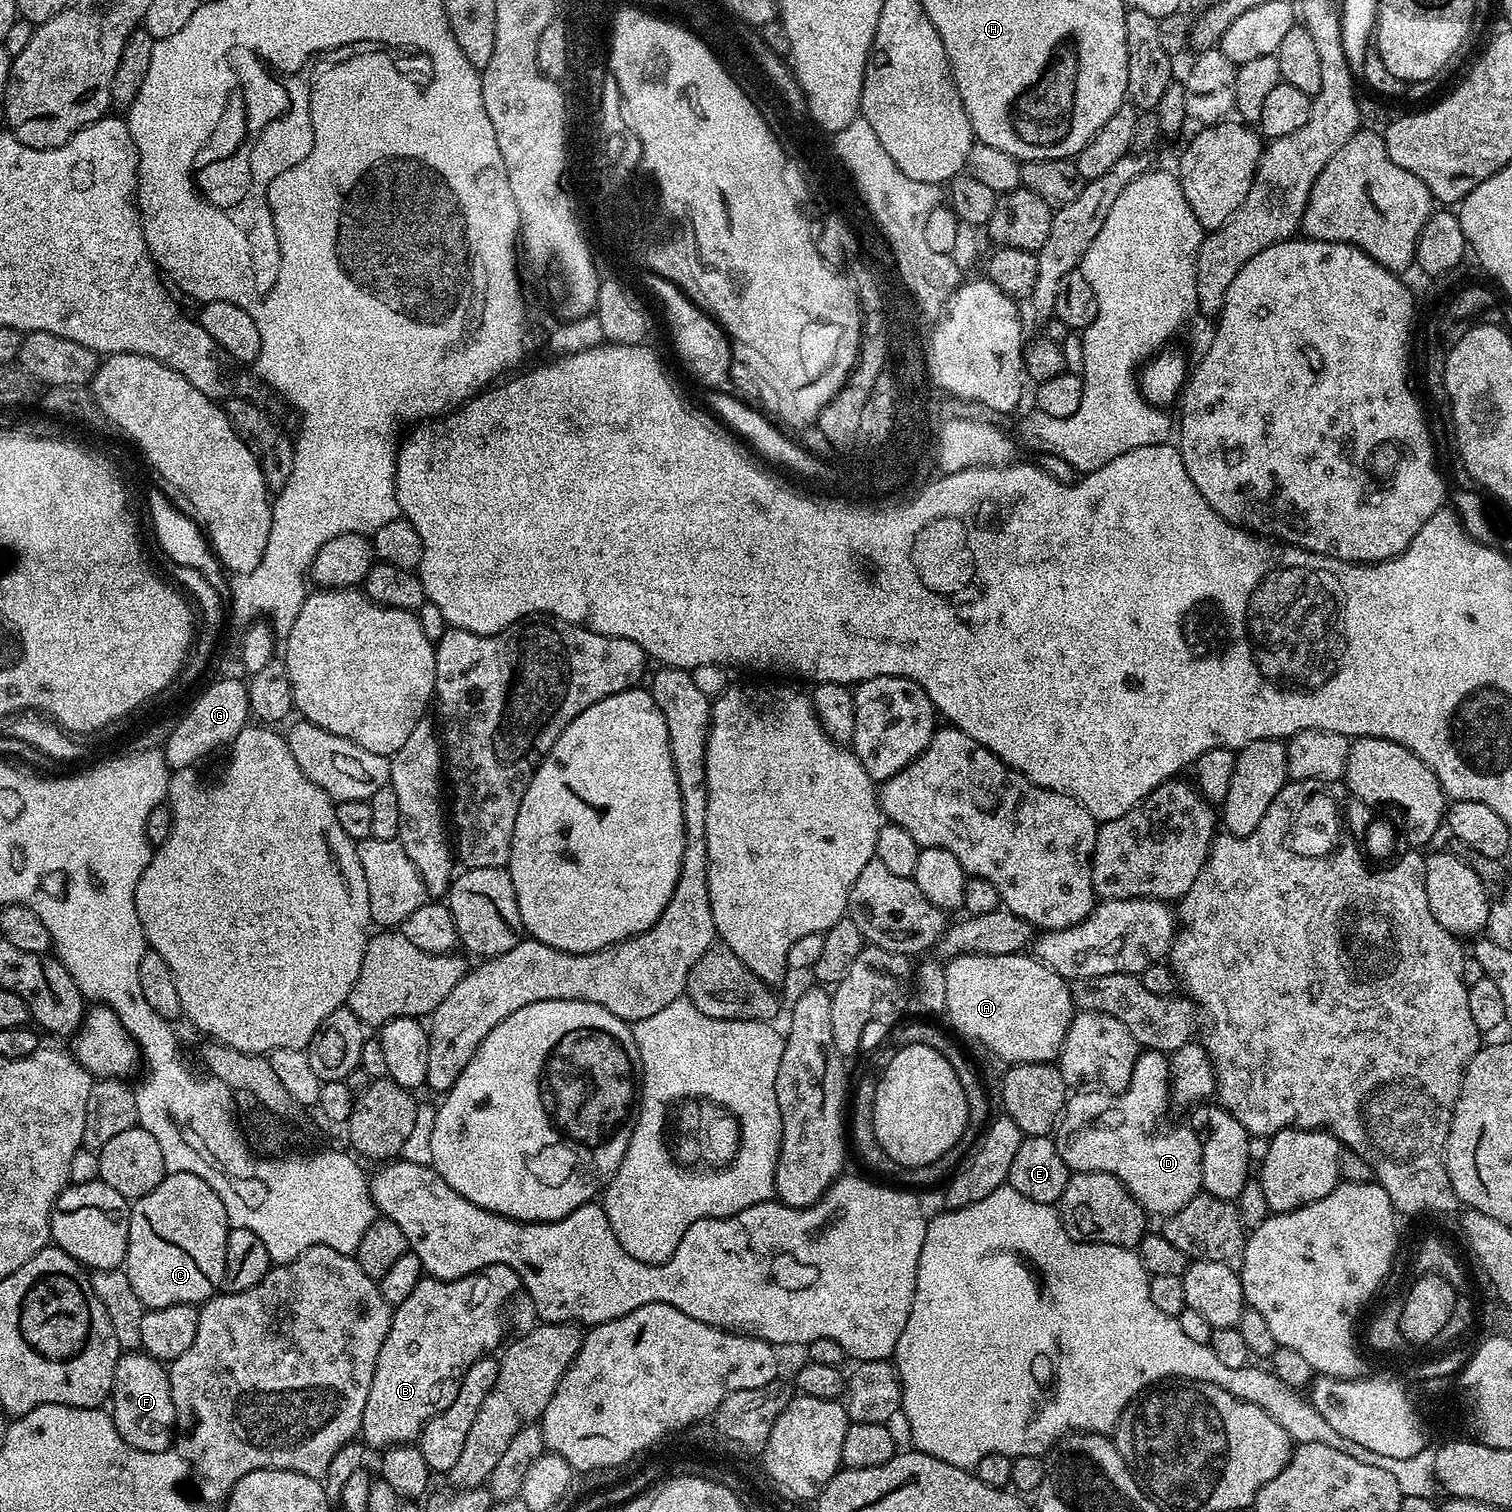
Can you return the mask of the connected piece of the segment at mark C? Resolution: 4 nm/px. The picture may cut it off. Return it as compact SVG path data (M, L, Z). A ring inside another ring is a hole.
M169 1172L162 1182L158 1182L158 1186L154 1186L154 1190L150 1190L150 1194L146 1194L134 1201L128 1213L128 1249L126 1250L126 1258L122 1267L128 1273L130 1286L134 1286L134 1294L138 1294L138 1298L144 1303L145 1309L174 1306L175 1304L194 1304L199 1306L204 1301L211 1300L213 1296L217 1295L221 1291L224 1282L226 1238L229 1231L228 1215L226 1214L226 1206L222 1206L222 1198L218 1198L216 1191L206 1182L202 1182L202 1178L198 1178L198 1174Z

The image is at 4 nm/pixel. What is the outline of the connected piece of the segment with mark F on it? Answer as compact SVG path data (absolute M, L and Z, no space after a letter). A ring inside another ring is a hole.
M128 1350L116 1363L110 1397L110 1415L118 1434L134 1450L167 1452L173 1447L176 1434L176 1411L170 1394L168 1368L143 1350Z

